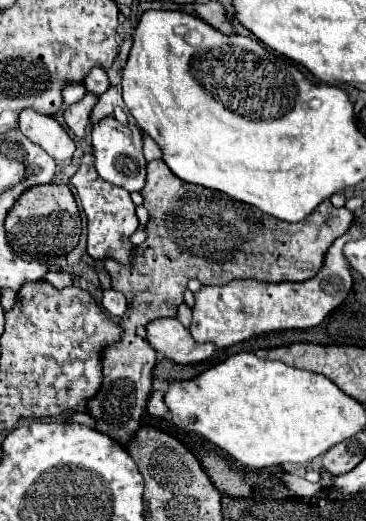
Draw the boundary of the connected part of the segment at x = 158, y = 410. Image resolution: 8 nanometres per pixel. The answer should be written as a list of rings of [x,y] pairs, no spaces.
[[[153,390],[149,400],[147,400],[147,412],[153,414],[153,416],[167,416],[167,406],[165,406],[165,400],[163,400],[165,392],[159,392],[159,390]]]

